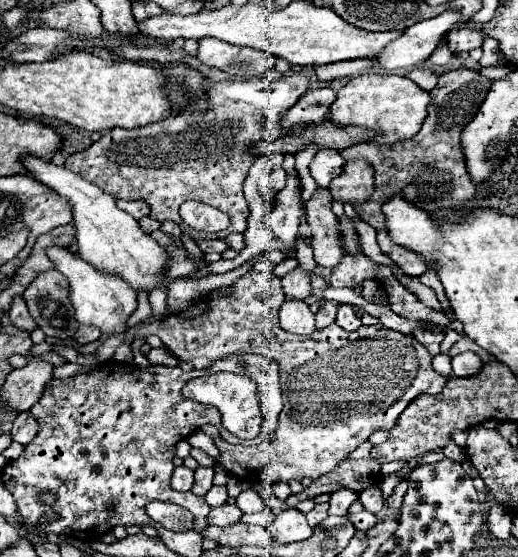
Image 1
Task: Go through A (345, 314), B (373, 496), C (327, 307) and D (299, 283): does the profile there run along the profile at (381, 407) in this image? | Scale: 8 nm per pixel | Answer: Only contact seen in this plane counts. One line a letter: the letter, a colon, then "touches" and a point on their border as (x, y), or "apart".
A: touches (346, 329)
B: apart
C: touches (326, 326)
D: touches (282, 288)

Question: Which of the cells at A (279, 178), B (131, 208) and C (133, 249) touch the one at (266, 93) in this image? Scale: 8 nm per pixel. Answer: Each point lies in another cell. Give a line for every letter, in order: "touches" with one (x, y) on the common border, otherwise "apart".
A: apart
B: touches (138, 200)
C: touches (91, 181)

